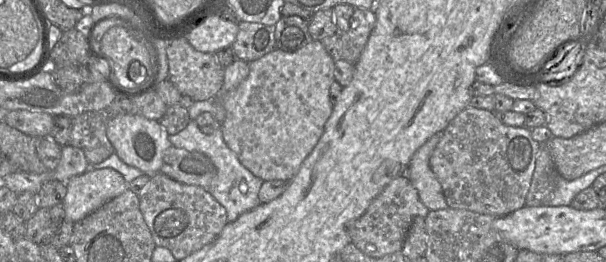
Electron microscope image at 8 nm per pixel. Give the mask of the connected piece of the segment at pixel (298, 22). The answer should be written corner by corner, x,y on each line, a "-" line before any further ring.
282,16
275,25
276,48
293,53
313,41
308,23
300,16

